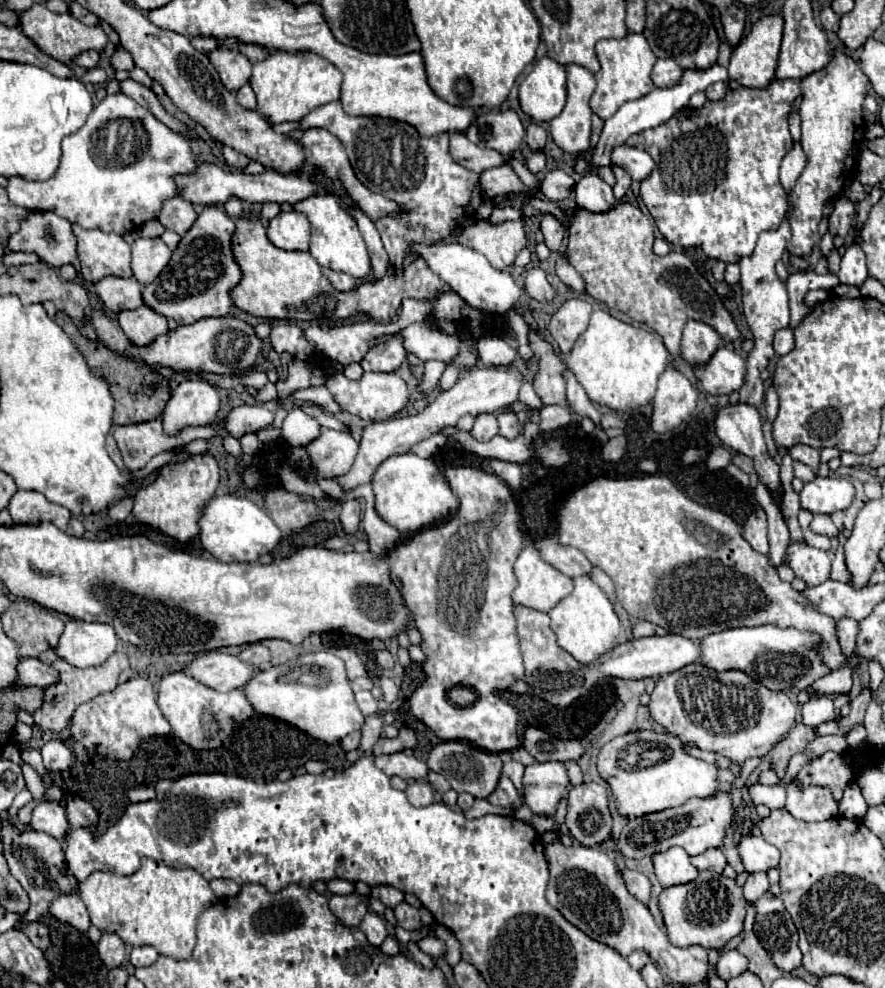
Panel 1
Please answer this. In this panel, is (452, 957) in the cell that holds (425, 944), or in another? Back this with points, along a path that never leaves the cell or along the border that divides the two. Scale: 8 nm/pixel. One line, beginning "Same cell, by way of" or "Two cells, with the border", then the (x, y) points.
Two cells, with the border (432, 934), (435, 937), (441, 938), (446, 943), (447, 952), (444, 956), (444, 959)

